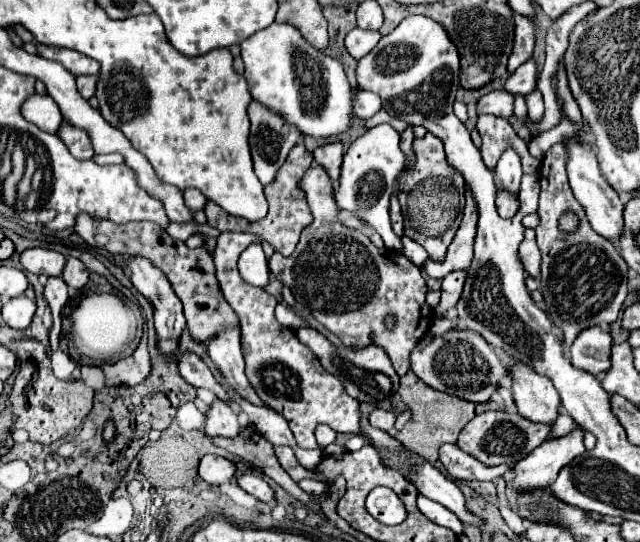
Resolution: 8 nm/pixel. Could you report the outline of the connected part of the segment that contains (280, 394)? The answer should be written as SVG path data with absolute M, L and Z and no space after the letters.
M222 233L218 237L218 251L214 253L214 263L216 263L216 277L220 283L220 289L224 293L224 299L230 303L230 307L236 311L240 317L240 329L242 329L242 353L246 361L246 375L260 395L260 399L276 409L280 415L286 417L296 443L304 449L316 449L316 437L314 431L318 425L328 425L338 433L350 433L350 435L360 435L366 439L368 445L372 445L376 451L378 447L372 443L368 435L362 433L360 429L360 401L352 399L350 395L344 393L342 381L334 375L330 375L320 361L314 357L314 353L302 345L292 333L292 329L278 325L274 319L274 309L276 309L276 299L266 293L260 287L248 285L236 267L236 261L240 253L254 245L262 243L258 237L252 237L250 233Z

